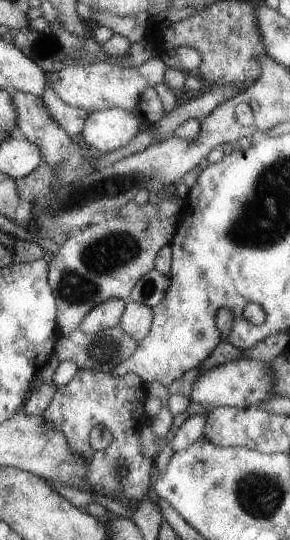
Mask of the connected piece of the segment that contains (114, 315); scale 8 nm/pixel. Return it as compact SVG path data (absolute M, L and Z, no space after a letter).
M107 298L90 309L78 328L83 333L92 335L101 330L115 327L120 323L125 306L124 298Z

